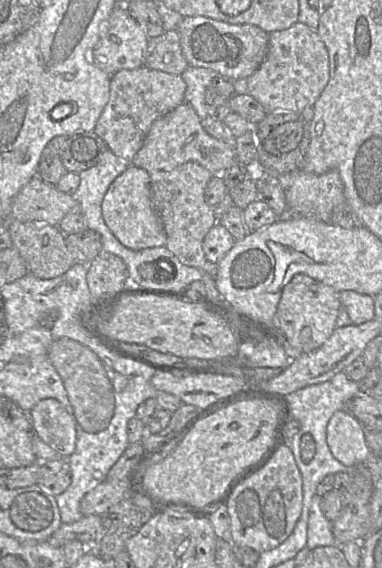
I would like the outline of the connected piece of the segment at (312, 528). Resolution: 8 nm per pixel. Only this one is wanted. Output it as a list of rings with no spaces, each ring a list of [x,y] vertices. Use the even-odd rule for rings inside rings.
[[[315,494],[309,508],[307,525],[307,548],[334,546],[336,541],[332,532],[332,524],[325,518],[320,508],[321,497]]]

